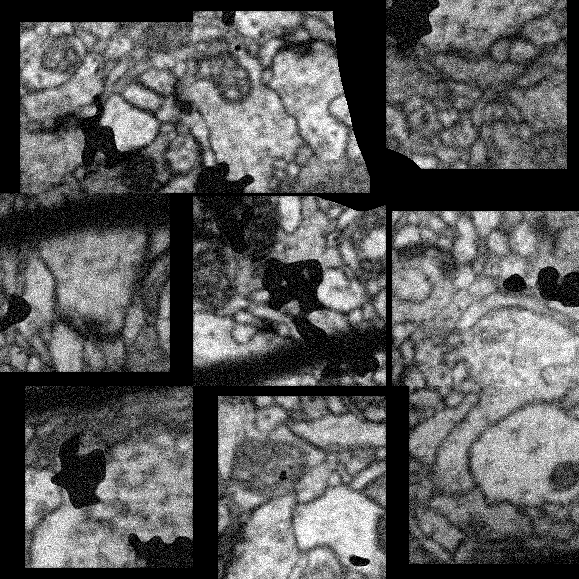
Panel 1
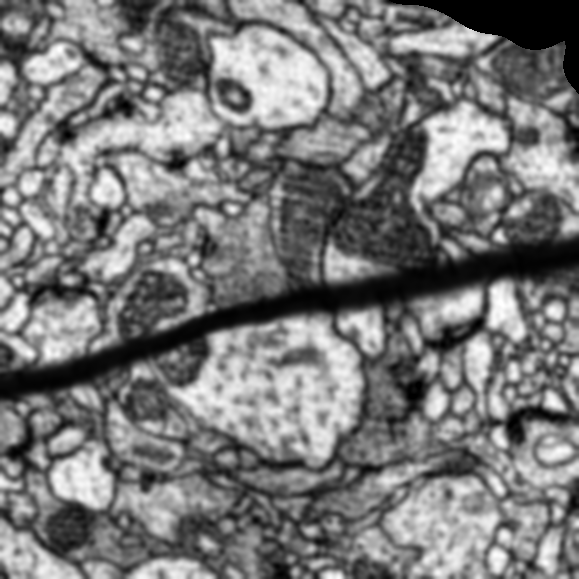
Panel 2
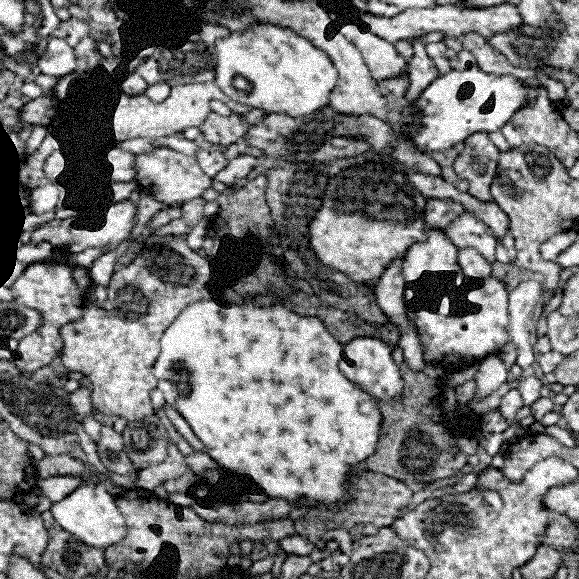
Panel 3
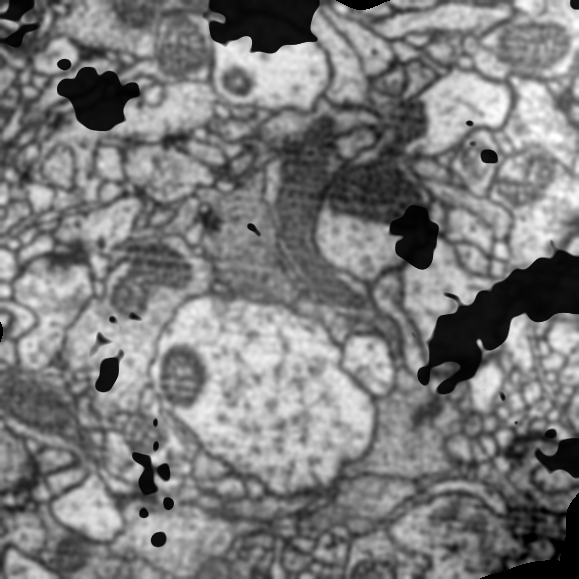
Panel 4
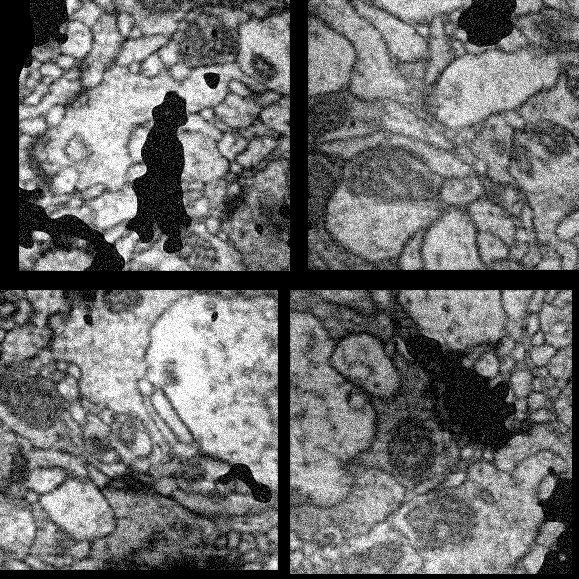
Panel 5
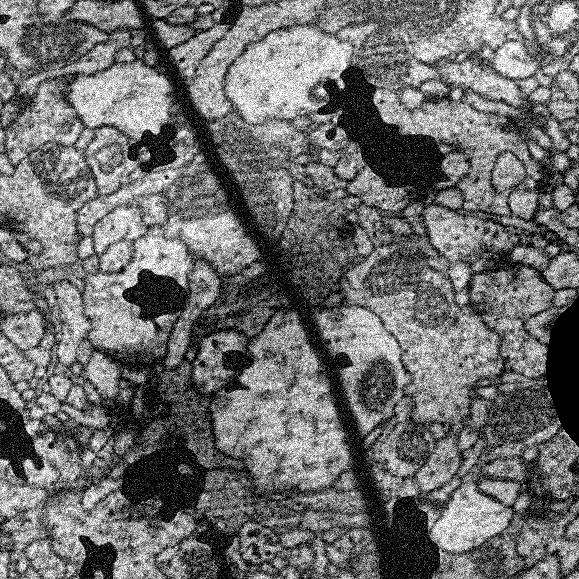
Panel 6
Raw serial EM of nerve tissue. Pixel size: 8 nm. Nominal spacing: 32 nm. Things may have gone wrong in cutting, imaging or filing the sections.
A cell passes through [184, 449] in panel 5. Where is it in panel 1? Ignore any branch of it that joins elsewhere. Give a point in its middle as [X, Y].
[543, 31]

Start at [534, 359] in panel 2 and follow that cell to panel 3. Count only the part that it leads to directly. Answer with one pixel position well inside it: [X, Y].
[528, 388]

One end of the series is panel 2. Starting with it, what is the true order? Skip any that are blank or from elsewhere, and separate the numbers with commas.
2, 1, 4, 6, 3, 5

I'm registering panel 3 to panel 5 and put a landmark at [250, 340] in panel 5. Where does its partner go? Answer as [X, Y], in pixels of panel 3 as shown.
[262, 350]

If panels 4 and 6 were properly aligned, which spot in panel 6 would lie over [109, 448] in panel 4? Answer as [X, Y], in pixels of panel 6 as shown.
[450, 456]

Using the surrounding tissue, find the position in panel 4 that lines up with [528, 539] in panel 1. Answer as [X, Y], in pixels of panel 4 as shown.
[270, 139]

